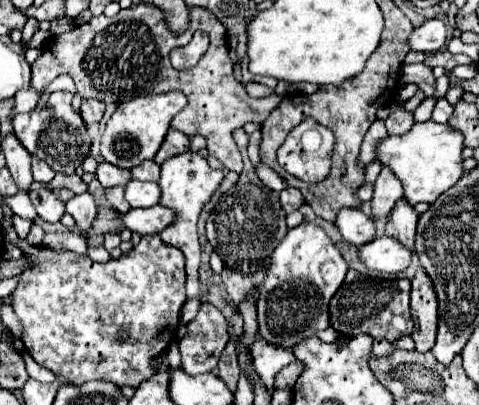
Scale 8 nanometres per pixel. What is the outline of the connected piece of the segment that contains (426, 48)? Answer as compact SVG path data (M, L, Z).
M439 18L427 20L423 26L415 28L409 38L411 50L419 50L425 54L433 54L441 50L445 42L447 42L447 24Z

